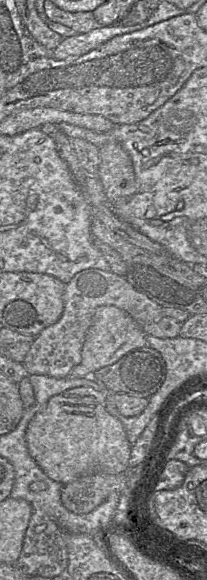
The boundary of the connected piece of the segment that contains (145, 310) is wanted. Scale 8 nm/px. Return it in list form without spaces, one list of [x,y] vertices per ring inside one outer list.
[[[97,268],[82,270],[66,284],[63,294],[64,310],[59,320],[43,329],[28,351],[22,364],[29,375],[68,377],[81,362],[81,351],[95,310],[103,305],[113,305],[124,310],[147,335],[158,338],[175,338],[180,334],[181,323],[162,312],[162,307],[137,291],[124,276]]]

